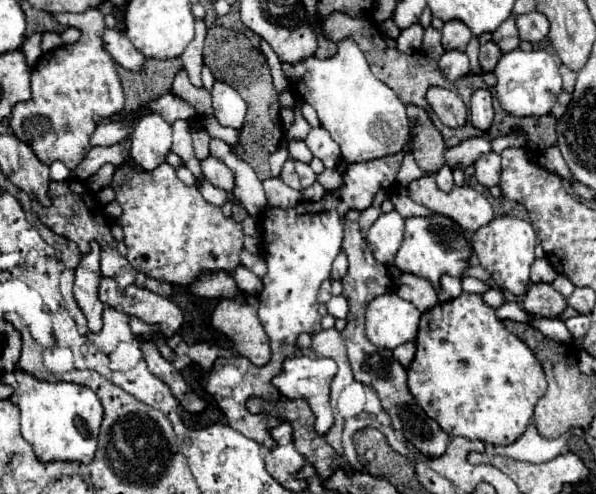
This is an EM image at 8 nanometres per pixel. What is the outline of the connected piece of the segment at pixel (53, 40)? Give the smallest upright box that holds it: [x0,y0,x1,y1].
[41,32,63,52]

